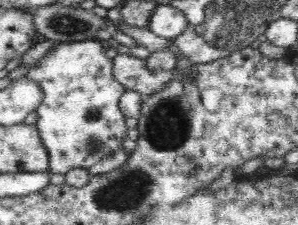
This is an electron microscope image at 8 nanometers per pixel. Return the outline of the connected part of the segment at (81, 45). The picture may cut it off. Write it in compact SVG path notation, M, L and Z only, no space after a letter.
M97 39L56 42L27 70L25 76L36 81L44 93L36 107L36 129L48 151L50 173L65 175L71 169L88 170L103 157L123 150L121 140L127 138L128 127L118 103L126 89L112 74L112 59L103 53L106 47Z

